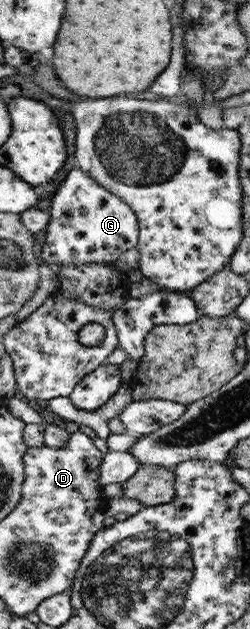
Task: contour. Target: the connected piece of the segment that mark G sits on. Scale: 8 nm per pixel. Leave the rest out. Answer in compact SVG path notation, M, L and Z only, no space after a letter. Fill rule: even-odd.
M73 168L61 181L50 205L50 220L40 258L56 265L114 263L125 251L138 246L140 226L130 204L107 191L82 168Z

